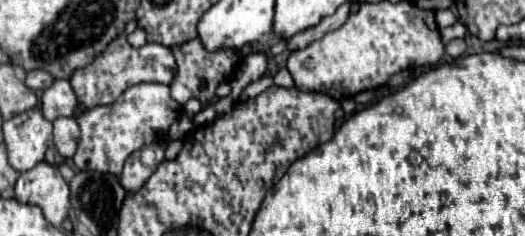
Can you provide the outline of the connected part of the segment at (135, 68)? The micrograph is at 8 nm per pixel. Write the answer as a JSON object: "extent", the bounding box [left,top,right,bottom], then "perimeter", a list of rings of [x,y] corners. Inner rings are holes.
{"extent":[71,34,177,108],"perimeter":[[[125,34],[117,36],[93,64],[77,70],[71,76],[71,86],[79,98],[81,108],[93,108],[101,104],[113,104],[129,86],[141,84],[141,82],[157,82],[157,84],[171,84],[177,74],[177,64],[173,58],[173,50],[161,44],[145,44],[141,48],[133,48]]]}

